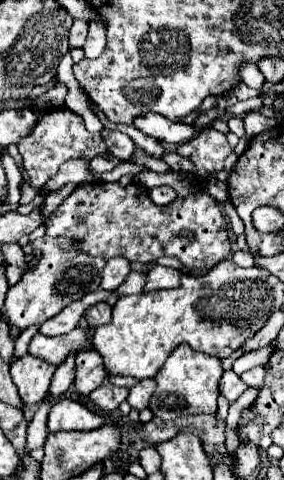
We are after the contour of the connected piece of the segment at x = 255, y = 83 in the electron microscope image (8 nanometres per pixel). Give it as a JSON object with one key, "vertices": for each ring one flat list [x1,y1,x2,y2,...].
{"vertices":[[252,63,242,65,240,77,244,79,244,83,246,83,250,89,256,89,256,91,262,91,262,87,264,87,264,83,266,83,264,75,260,73,260,69,258,69,256,65,252,65]]}

